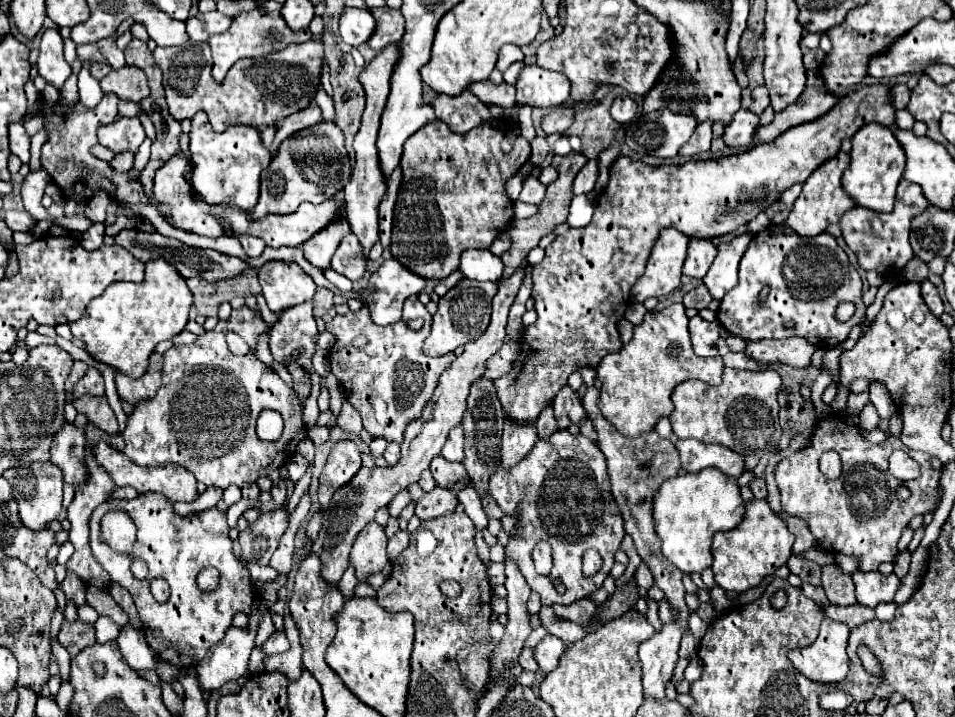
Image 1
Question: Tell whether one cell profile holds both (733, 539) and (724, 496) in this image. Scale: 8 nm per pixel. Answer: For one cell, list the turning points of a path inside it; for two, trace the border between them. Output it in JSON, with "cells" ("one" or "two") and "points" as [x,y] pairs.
{"cells":"two","points":[[711,567],[713,562],[711,545],[714,534],[719,531],[728,531],[738,526],[738,524],[742,521],[742,516],[744,515],[745,502]]}

